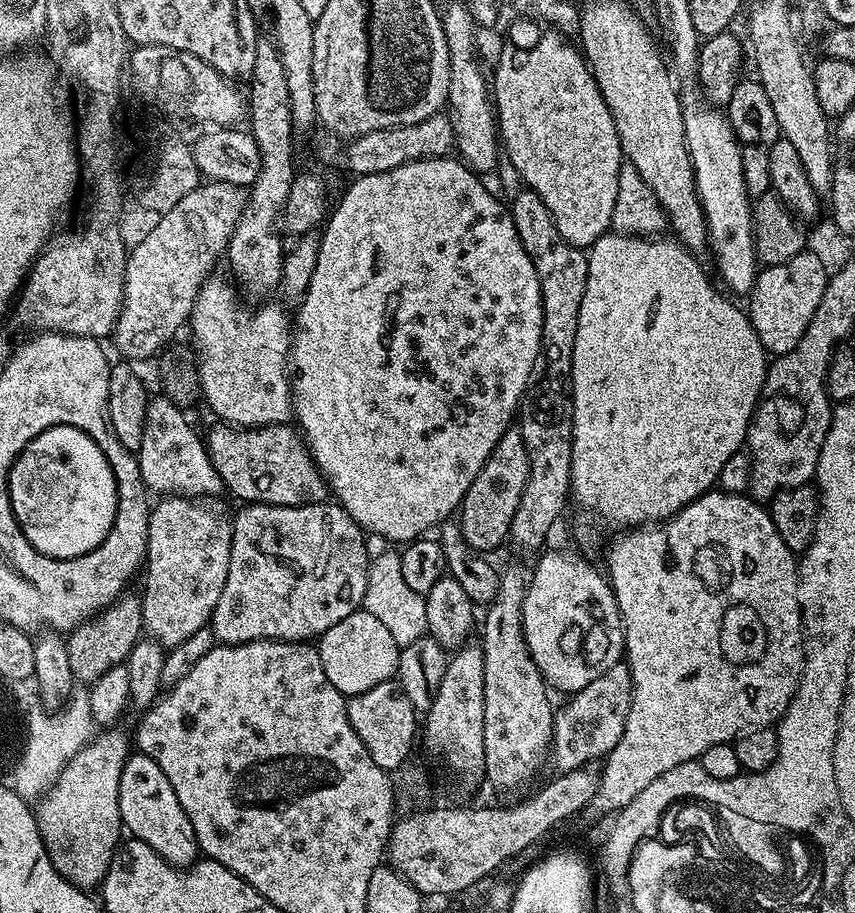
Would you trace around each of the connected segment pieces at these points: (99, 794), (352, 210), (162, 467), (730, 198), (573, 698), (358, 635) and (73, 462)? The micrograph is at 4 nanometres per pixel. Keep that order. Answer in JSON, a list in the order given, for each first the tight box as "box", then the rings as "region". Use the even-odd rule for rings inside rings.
[{"box":[34,726,130,889],"region":[[[112,726],[101,731],[102,734],[93,735],[34,808],[36,831],[44,842],[52,870],[73,888],[99,889],[122,840],[118,786],[122,782],[122,766],[128,761],[130,749],[127,734],[118,729]]]},{"box":[290,156,542,542],"region":[[[439,156],[433,160],[415,160],[406,166],[398,166],[389,172],[370,174],[369,176],[353,179],[354,182],[345,190],[344,197],[337,204],[335,201],[334,207],[319,233],[318,266],[314,266],[314,278],[310,278],[310,286],[299,301],[298,307],[300,309],[297,310],[296,316],[294,312],[292,351],[290,353],[290,364],[294,369],[294,375],[291,377],[290,383],[292,385],[292,411],[295,423],[298,425],[298,431],[304,437],[304,442],[308,445],[318,470],[324,476],[324,481],[328,483],[335,503],[344,508],[346,514],[350,514],[350,518],[354,518],[354,522],[359,528],[363,528],[365,533],[372,535],[373,532],[374,535],[381,536],[384,540],[411,542],[421,539],[425,534],[431,533],[428,531],[432,527],[433,531],[459,509],[461,502],[464,501],[466,490],[470,490],[470,482],[474,482],[474,478],[478,478],[478,470],[482,470],[486,458],[490,458],[494,446],[498,446],[498,438],[502,438],[502,434],[506,434],[513,427],[518,416],[520,399],[528,391],[529,384],[533,383],[536,365],[542,355],[540,351],[540,343],[542,342],[542,294],[538,286],[538,274],[534,274],[534,262],[530,262],[530,254],[526,254],[526,250],[518,238],[518,230],[514,226],[514,218],[509,205],[505,201],[503,204],[480,180],[483,179],[473,172],[463,160],[449,158],[448,156]]]},{"box":[138,394,226,498],"region":[[[163,394],[153,395],[146,406],[146,430],[142,430],[142,446],[138,453],[140,469],[144,485],[148,487],[149,493],[165,496],[194,496],[197,498],[220,498],[225,495],[226,489],[218,470],[208,457],[205,441],[188,425],[184,417],[185,409],[175,404],[169,396]]]},{"box":[682,91,758,294],"region":[[[685,91],[682,103],[686,146],[694,170],[696,193],[706,218],[710,252],[716,255],[716,268],[724,279],[723,287],[729,293],[747,294],[752,291],[756,281],[758,261],[752,237],[753,201],[748,195],[742,174],[742,145],[727,115],[719,107],[709,104],[699,91]]]},{"box":[550,663,632,773],"region":[[[627,663],[610,666],[606,674],[598,674],[590,686],[571,693],[567,700],[568,705],[555,713],[552,722],[550,764],[556,767],[557,773],[591,765],[591,760],[607,757],[618,746],[622,730],[626,730],[626,714],[630,714],[632,701],[632,679]]]},{"box":[318,610,400,698],"region":[[[363,610],[350,614],[350,618],[342,618],[338,626],[330,626],[330,630],[318,637],[322,670],[326,670],[326,678],[330,678],[330,683],[345,698],[357,696],[393,679],[398,670],[400,650],[400,645],[390,638],[390,630],[386,630],[374,614]]]},{"box":[4,428,122,556],"region":[[[60,428],[30,436],[10,460],[4,476],[4,490],[10,498],[12,512],[18,512],[28,536],[42,550],[60,556],[78,554],[94,546],[106,534],[110,522],[114,522],[114,514],[122,504],[122,492],[116,468],[104,462],[100,452],[102,450],[96,448],[96,440],[92,440],[86,428]]]}]

